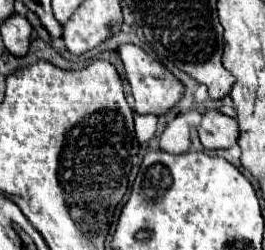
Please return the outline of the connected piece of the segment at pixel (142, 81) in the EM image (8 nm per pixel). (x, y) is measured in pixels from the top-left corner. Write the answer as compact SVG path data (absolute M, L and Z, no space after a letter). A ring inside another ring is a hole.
M125 43L117 51L119 51L119 57L125 65L125 77L131 85L131 93L135 97L135 111L137 113L141 113L141 115L145 115L145 113L161 115L181 99L181 95L183 95L181 81L173 73L163 69L159 65L159 61L155 61L151 55L147 55L141 47L137 47L133 43ZM169 87L171 87L171 91L169 91Z

